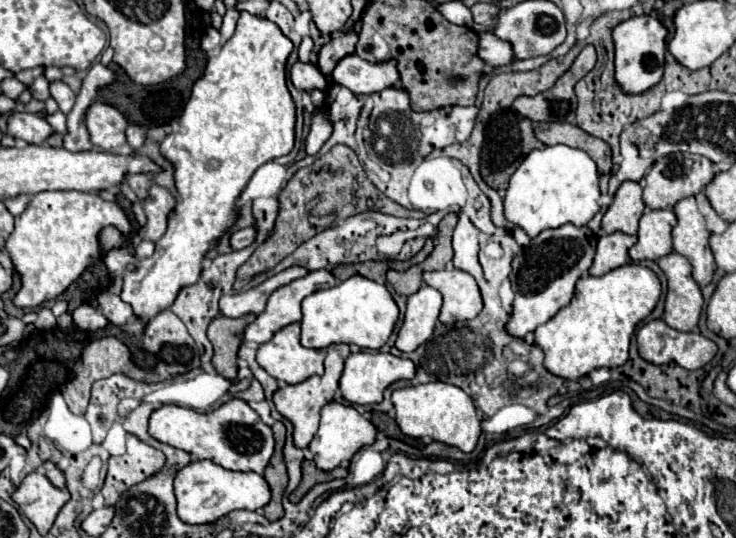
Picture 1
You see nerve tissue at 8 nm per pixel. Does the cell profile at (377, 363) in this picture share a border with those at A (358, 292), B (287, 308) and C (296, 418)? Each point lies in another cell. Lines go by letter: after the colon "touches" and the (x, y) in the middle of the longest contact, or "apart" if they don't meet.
A: touches (370, 350)
B: apart
C: touches (342, 370)

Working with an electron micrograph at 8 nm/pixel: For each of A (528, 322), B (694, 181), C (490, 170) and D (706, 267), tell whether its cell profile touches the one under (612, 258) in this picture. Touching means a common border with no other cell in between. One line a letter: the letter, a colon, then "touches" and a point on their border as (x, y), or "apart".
A: touches (594, 254)
B: apart
C: apart
D: apart

